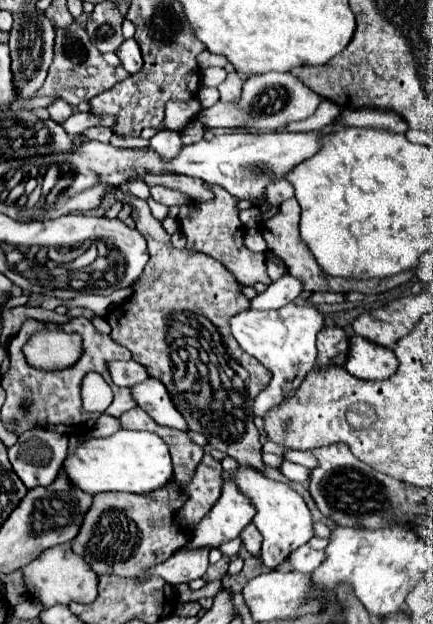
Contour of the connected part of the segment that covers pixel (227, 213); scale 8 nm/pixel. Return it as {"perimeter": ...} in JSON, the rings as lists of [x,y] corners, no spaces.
{"perimeter":[[[208,184],[214,192],[216,198],[210,202],[190,202],[180,206],[180,232],[186,238],[188,248],[192,250],[200,250],[208,256],[212,256],[214,260],[222,262],[230,272],[234,272],[234,276],[244,284],[244,286],[254,286],[256,282],[262,284],[270,284],[270,276],[266,274],[266,266],[264,266],[264,254],[256,254],[250,252],[244,246],[244,226],[238,220],[238,198],[230,196],[224,188]]]}

